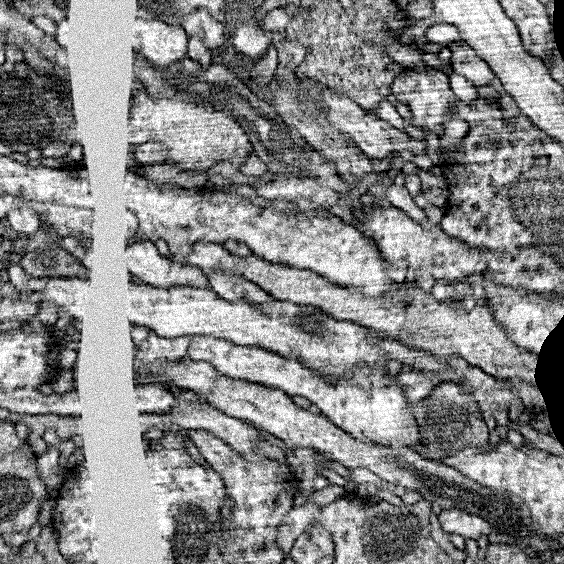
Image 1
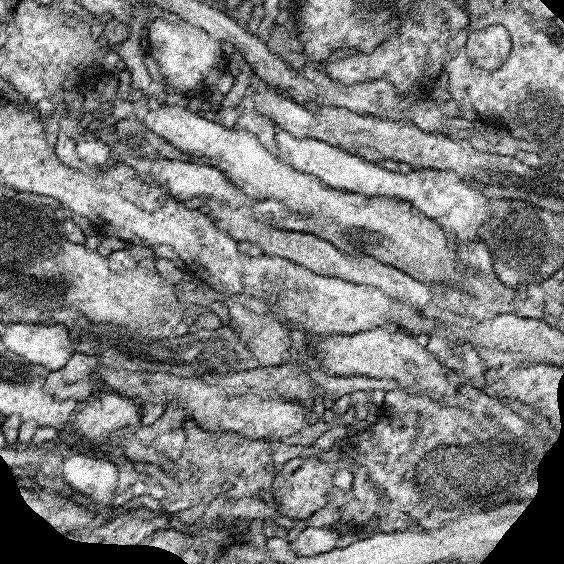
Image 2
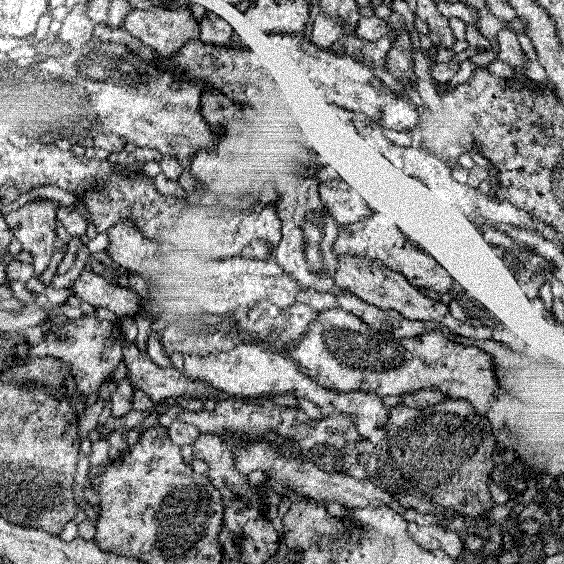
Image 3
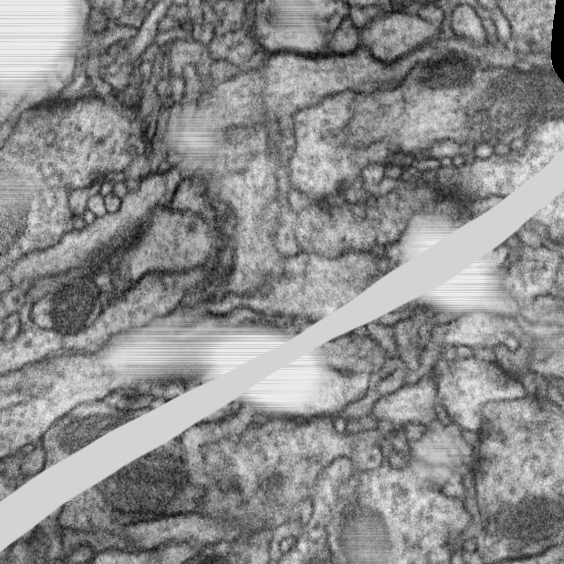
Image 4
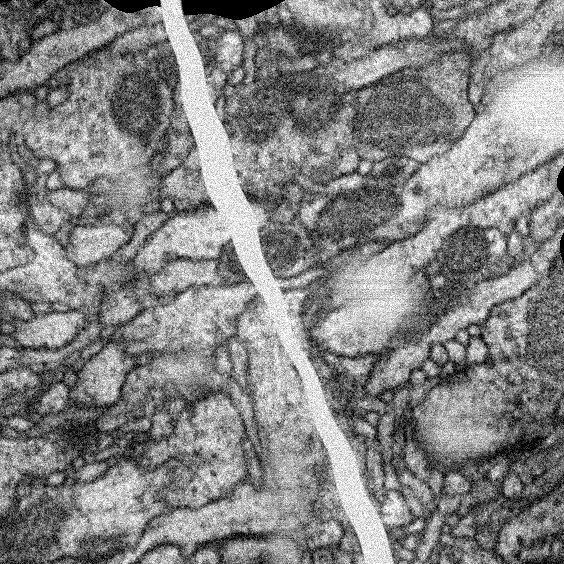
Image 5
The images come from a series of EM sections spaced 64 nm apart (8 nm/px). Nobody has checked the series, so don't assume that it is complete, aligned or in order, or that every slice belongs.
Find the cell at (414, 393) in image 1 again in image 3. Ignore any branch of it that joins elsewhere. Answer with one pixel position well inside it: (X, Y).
(421, 399)

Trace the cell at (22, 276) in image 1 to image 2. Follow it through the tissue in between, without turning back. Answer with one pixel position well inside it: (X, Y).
(120, 112)

